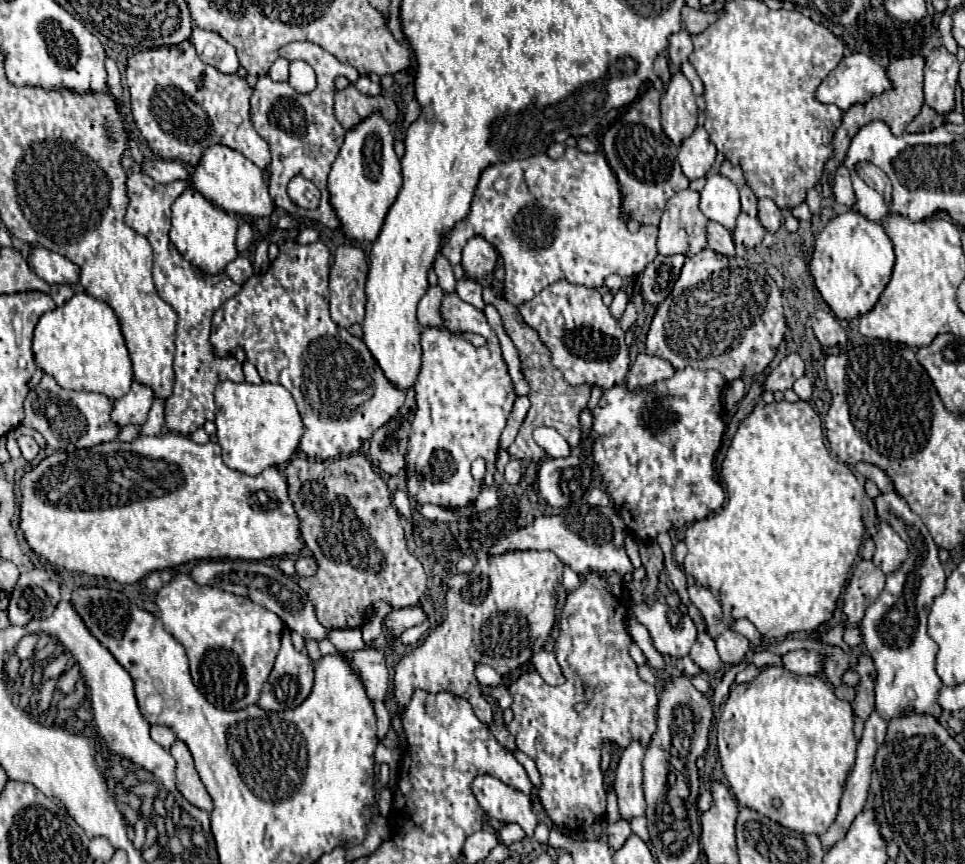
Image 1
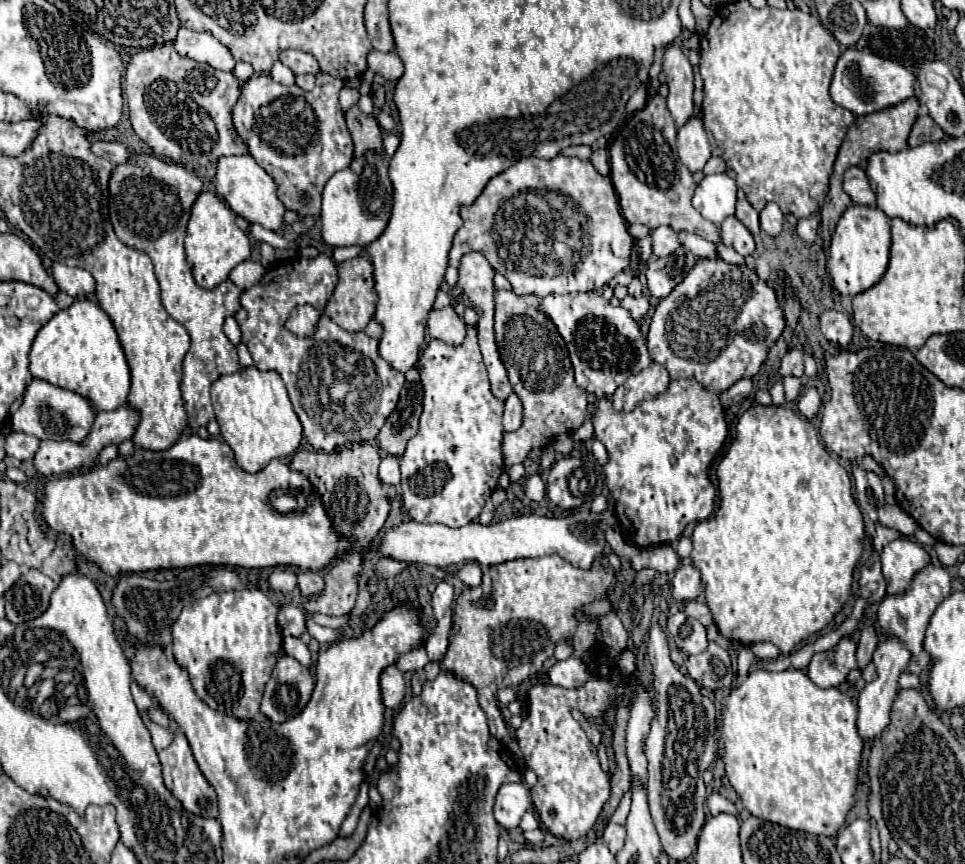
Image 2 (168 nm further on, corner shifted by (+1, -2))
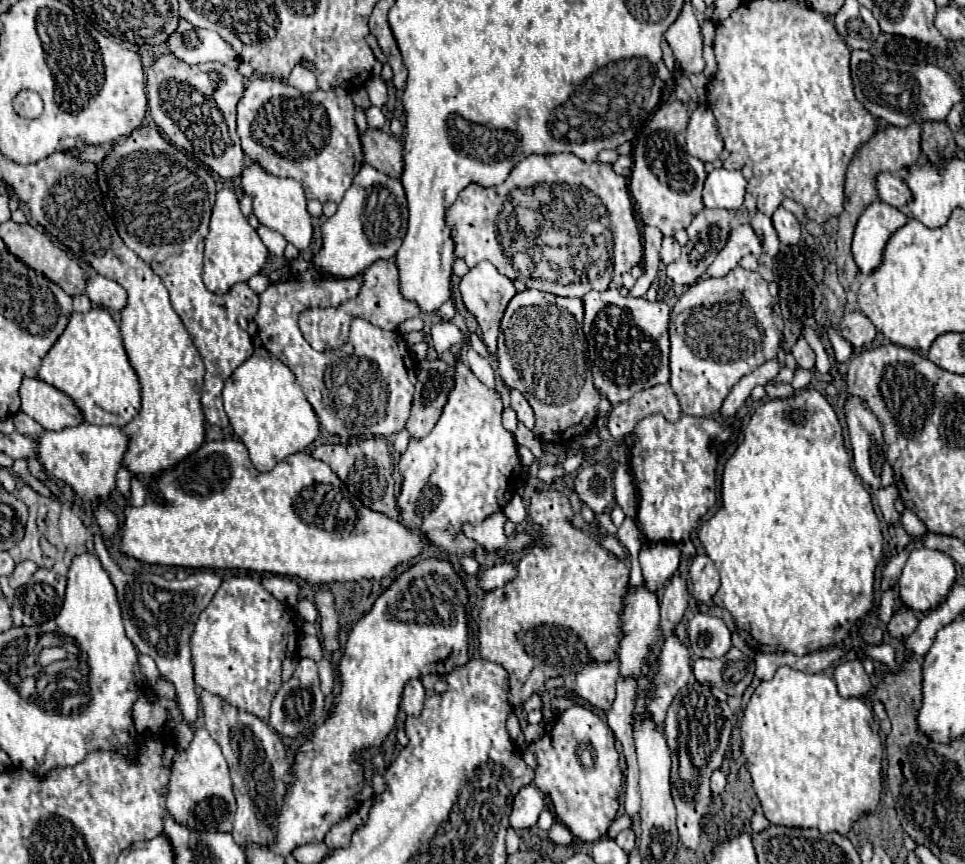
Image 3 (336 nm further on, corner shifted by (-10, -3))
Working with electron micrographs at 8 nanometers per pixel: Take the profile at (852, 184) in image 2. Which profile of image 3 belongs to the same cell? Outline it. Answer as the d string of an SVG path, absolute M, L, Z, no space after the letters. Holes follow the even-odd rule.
M881 172L875 178L875 188L877 188L879 198L883 202L895 206L895 208L901 208L903 204L907 204L911 200L909 188L905 186L901 176L895 176L895 174L889 174L889 172Z

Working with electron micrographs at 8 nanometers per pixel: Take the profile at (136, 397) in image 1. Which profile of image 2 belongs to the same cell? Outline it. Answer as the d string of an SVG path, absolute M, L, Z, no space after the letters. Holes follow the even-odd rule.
M128 405L118 407L114 411L100 411L94 419L92 431L80 441L40 441L40 447L34 455L34 467L40 475L62 475L62 473L72 473L74 469L84 469L84 467L92 467L98 463L98 453L112 443L122 443L126 439L132 437L132 433L136 431L138 425L138 413L132 411Z

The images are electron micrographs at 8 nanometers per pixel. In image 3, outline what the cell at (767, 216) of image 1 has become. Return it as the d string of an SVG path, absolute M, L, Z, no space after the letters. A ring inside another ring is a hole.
M779 206L773 214L773 226L779 234L779 240L783 244L797 244L799 236L801 236L801 224L797 222L797 218L785 210L783 206Z

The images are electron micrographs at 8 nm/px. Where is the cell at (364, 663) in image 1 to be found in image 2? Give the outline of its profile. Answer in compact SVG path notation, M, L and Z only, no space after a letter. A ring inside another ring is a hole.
M390 665L390 667L384 669L384 673L380 677L380 683L382 683L384 705L390 707L390 709L398 709L404 695L406 695L406 683L404 683L402 673L394 665Z

